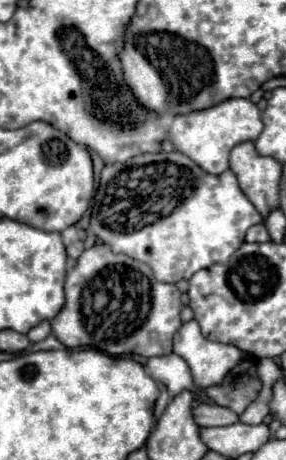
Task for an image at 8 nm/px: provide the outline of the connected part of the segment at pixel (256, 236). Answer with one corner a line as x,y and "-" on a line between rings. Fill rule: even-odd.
255,224
247,230
245,242
267,242
269,240
269,232
265,228
265,224

